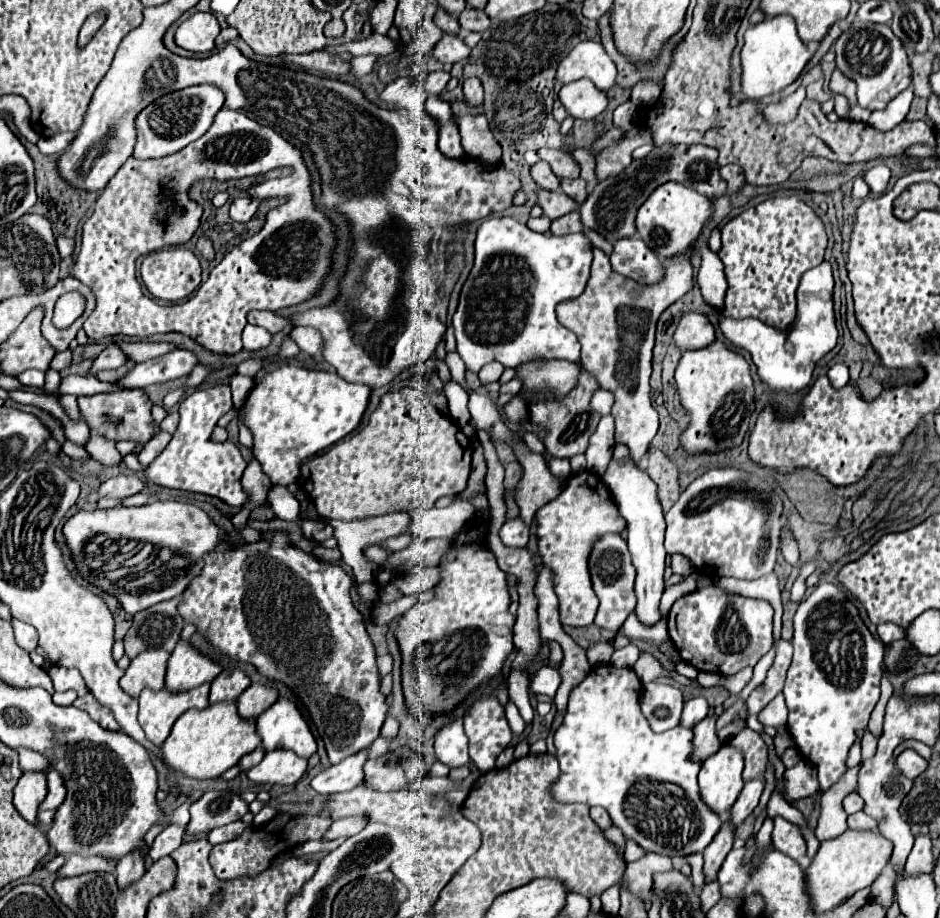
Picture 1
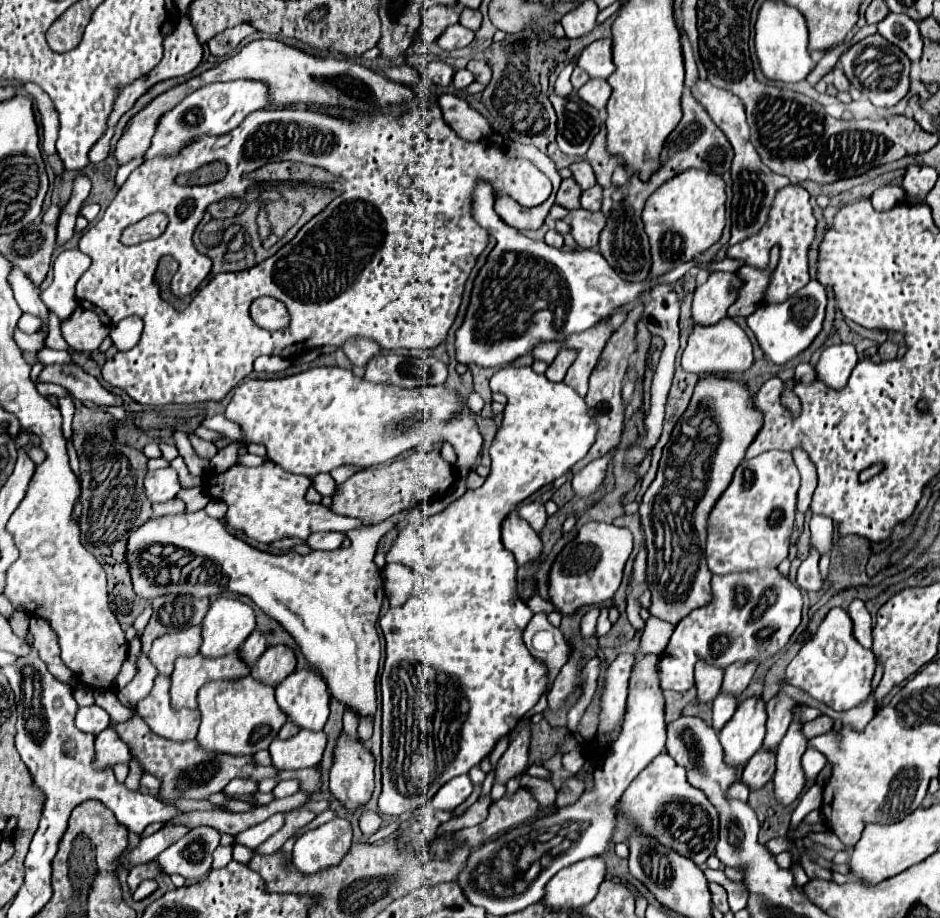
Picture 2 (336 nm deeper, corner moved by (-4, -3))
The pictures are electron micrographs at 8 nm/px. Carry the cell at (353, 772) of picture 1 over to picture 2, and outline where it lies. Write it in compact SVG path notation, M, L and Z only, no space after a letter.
M332 818L330 822L306 830L298 842L294 844L292 862L298 866L298 870L304 870L304 874L318 872L324 866L338 864L342 860L342 854L350 848L352 842L352 826L346 818Z

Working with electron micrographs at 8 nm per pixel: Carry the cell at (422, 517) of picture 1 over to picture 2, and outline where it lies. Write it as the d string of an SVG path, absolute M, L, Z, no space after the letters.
M268 462L266 466L258 466L258 468L234 464L226 472L218 474L218 482L206 482L206 490L210 492L210 496L222 500L228 506L224 516L226 524L234 530L242 530L246 536L258 542L272 544L274 540L280 538L306 540L310 534L322 530L348 532L366 526L360 522L360 518L338 516L322 504L308 502L304 498L308 486L310 486L310 478L290 474L274 462Z

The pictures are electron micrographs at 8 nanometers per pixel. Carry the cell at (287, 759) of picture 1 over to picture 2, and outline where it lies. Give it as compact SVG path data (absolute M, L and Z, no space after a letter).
M300 730L290 740L276 738L270 744L272 764L278 770L300 770L300 768L318 766L318 762L322 760L324 746L326 746L324 732L314 734L310 730Z

